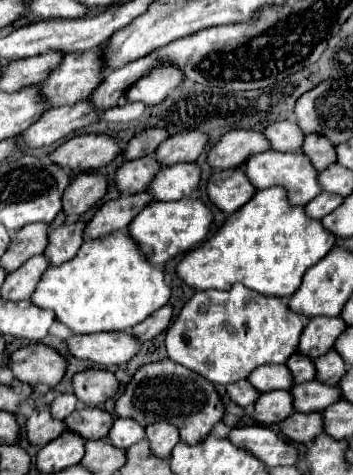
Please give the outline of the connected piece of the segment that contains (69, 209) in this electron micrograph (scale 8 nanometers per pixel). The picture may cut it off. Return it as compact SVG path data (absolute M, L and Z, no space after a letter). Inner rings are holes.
M80 173L72 179L68 189L64 191L64 213L66 215L82 215L88 209L96 207L98 201L106 195L110 179L100 173Z

